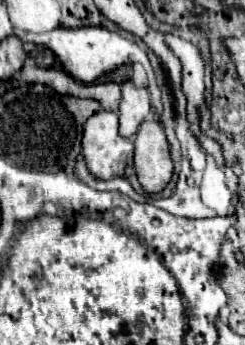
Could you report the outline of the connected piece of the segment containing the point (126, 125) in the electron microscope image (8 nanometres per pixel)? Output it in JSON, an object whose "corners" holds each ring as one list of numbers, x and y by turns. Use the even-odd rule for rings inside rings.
{"corners":[[127,80,121,84,121,106,119,106,119,124,121,134,133,136,139,128,139,124,147,118,151,112,149,92,147,88,139,88,133,84,133,80]]}

